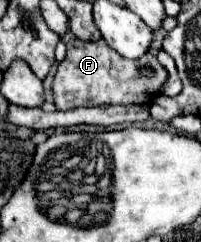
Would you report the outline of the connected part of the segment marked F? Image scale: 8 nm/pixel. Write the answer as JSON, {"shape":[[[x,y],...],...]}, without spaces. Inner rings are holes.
{"shape":[[[73,39],[67,45],[67,55],[57,67],[53,79],[53,99],[57,109],[75,109],[75,107],[95,107],[95,105],[147,105],[165,85],[169,73],[149,51],[141,59],[125,59],[115,49],[111,49],[103,39],[99,41],[81,41]],[[149,65],[155,69],[153,77],[141,77],[139,67]]]}

